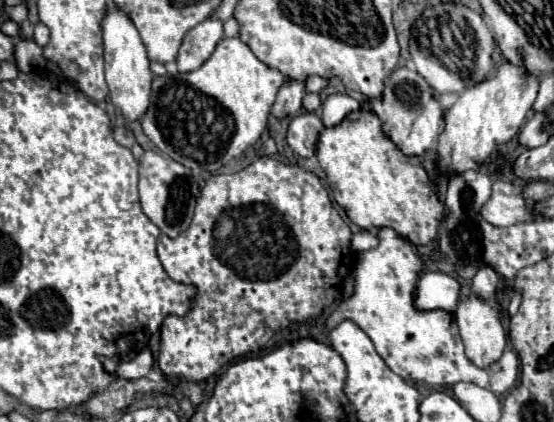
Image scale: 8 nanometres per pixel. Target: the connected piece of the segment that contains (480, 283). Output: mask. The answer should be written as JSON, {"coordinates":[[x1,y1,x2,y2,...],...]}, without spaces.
{"coordinates":[[482,267,472,279,472,293,482,297,484,301,492,301,496,297,498,285,500,285,498,273,494,273,494,269,490,267]]}

